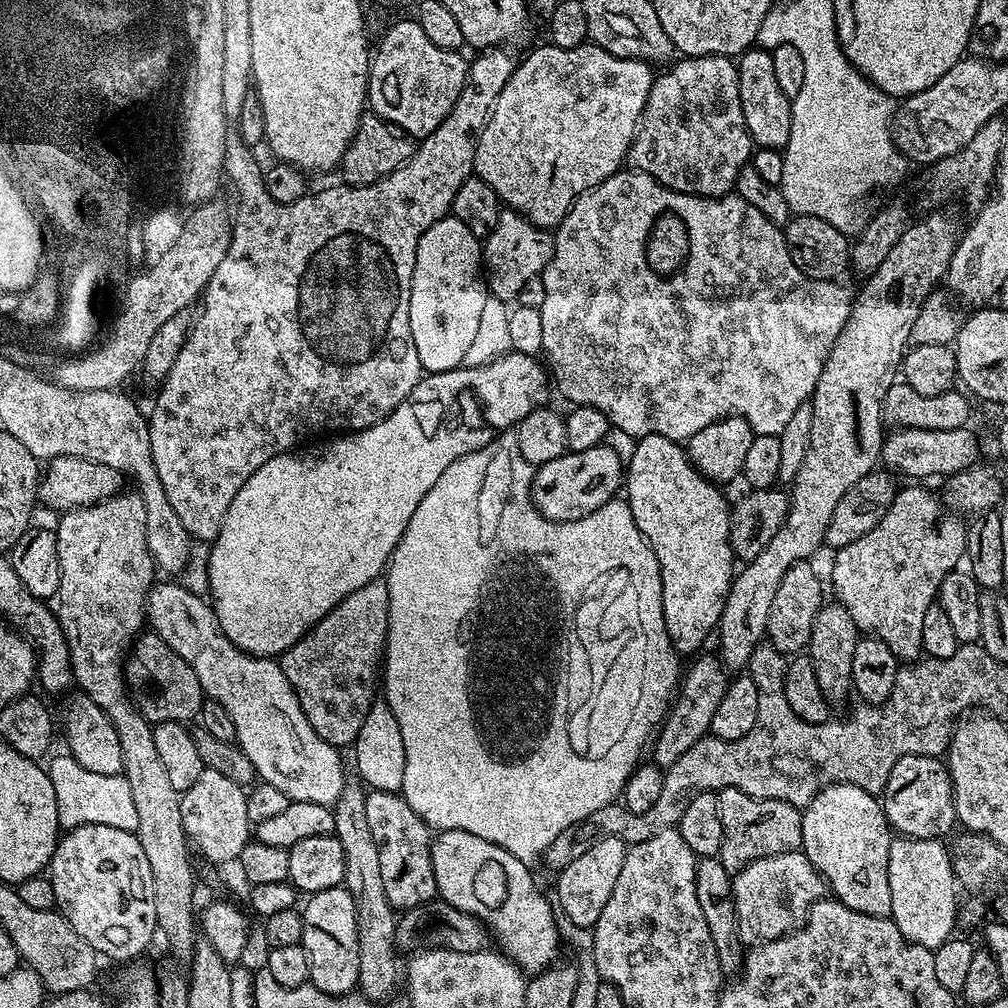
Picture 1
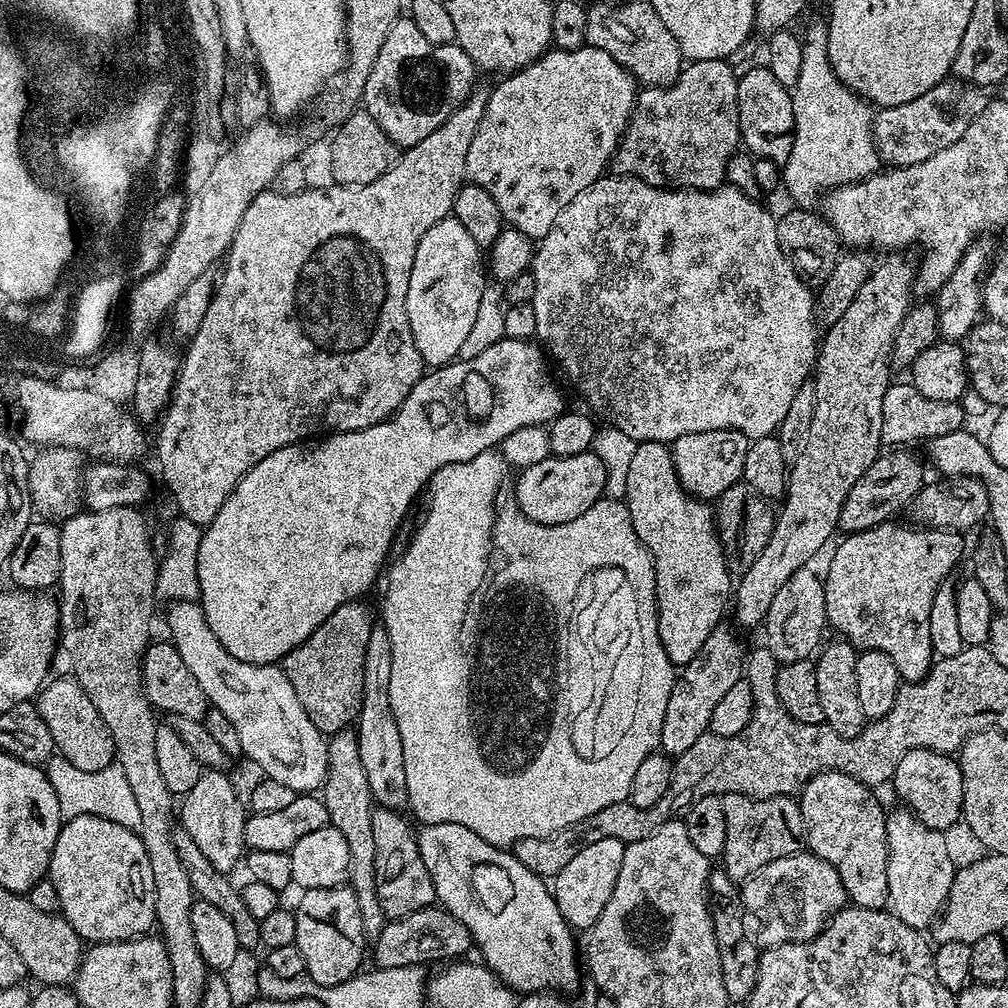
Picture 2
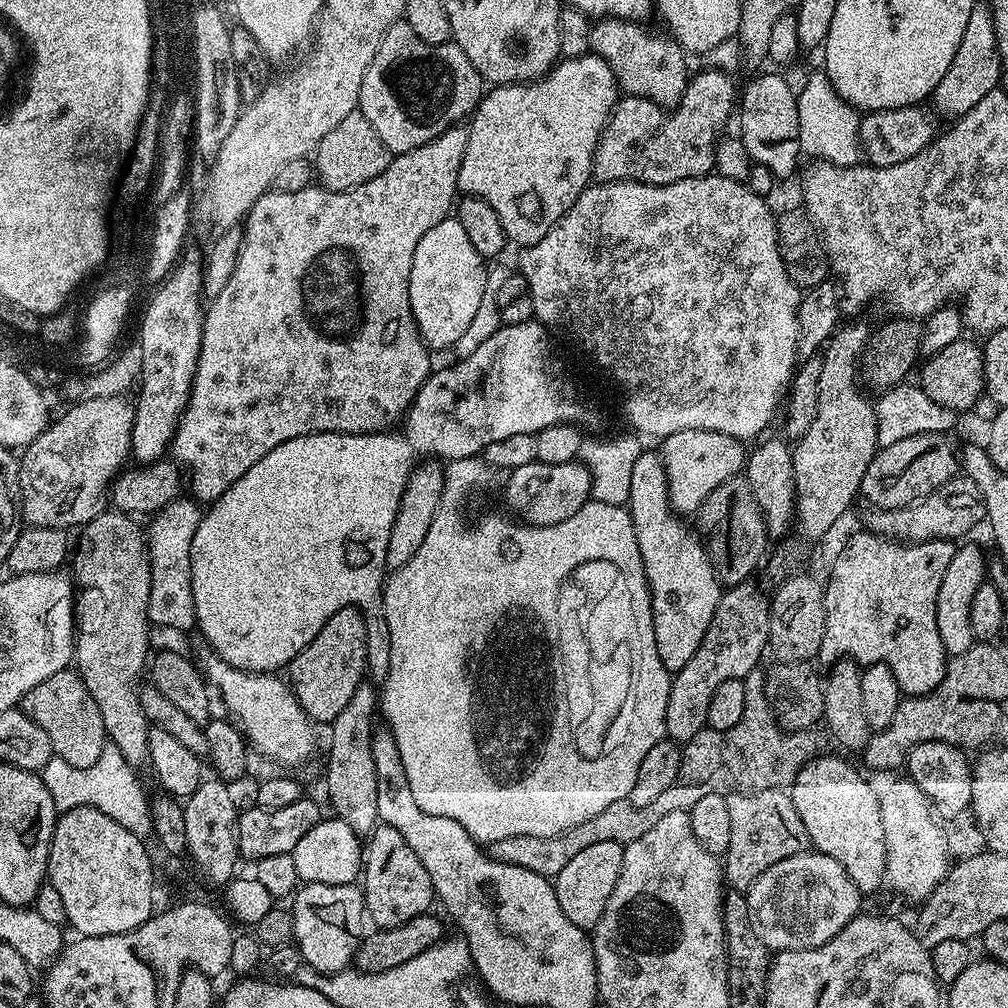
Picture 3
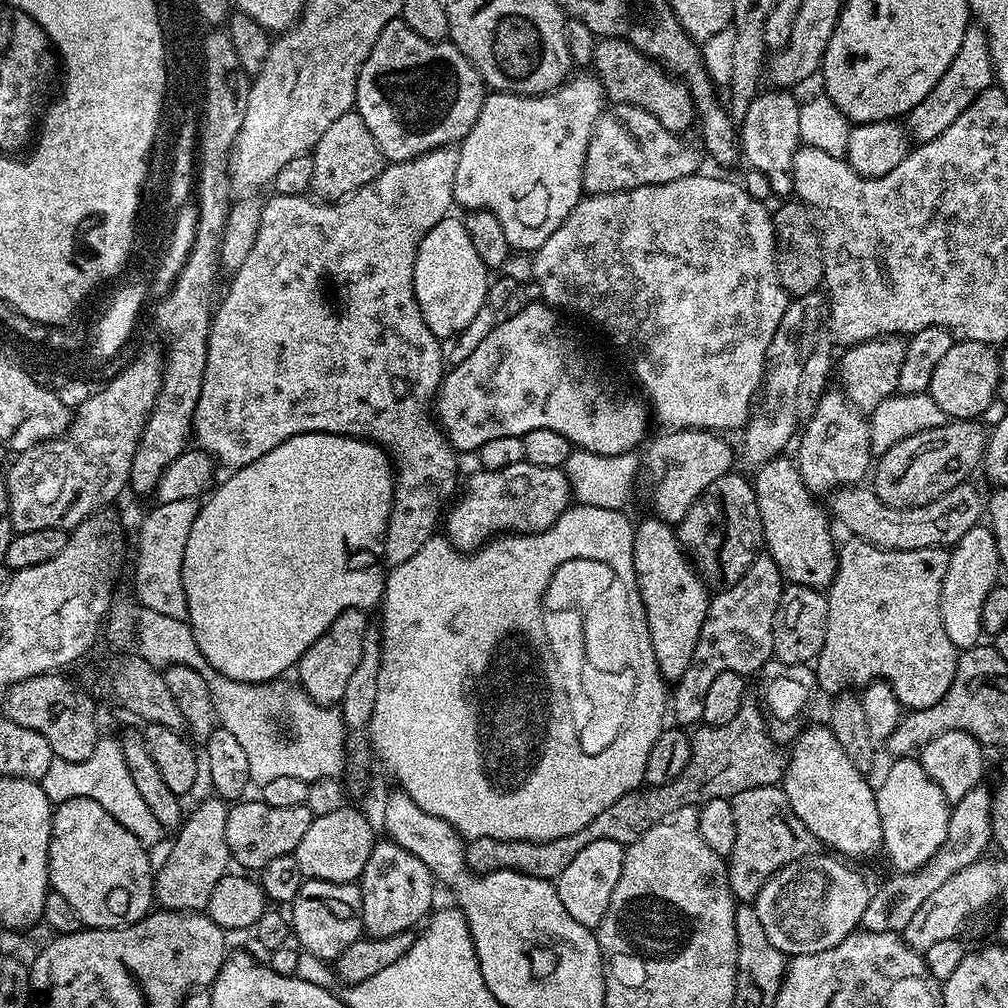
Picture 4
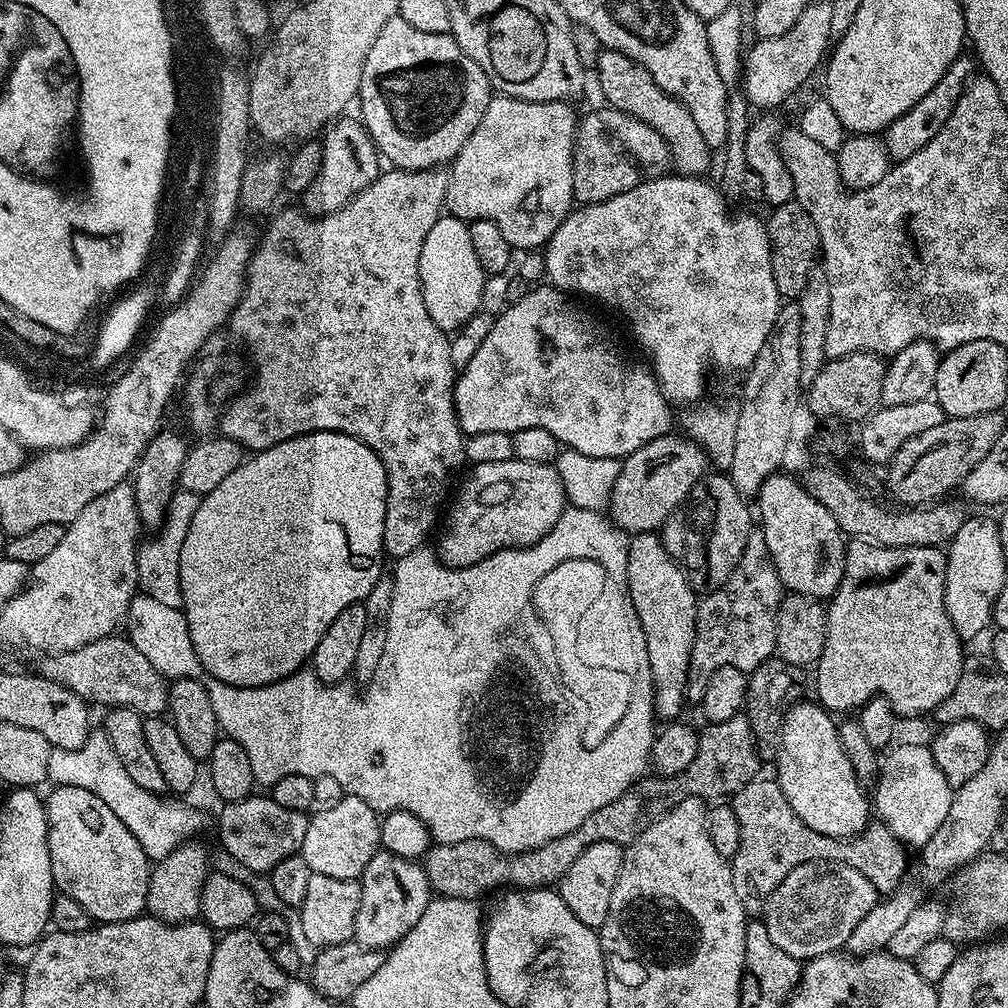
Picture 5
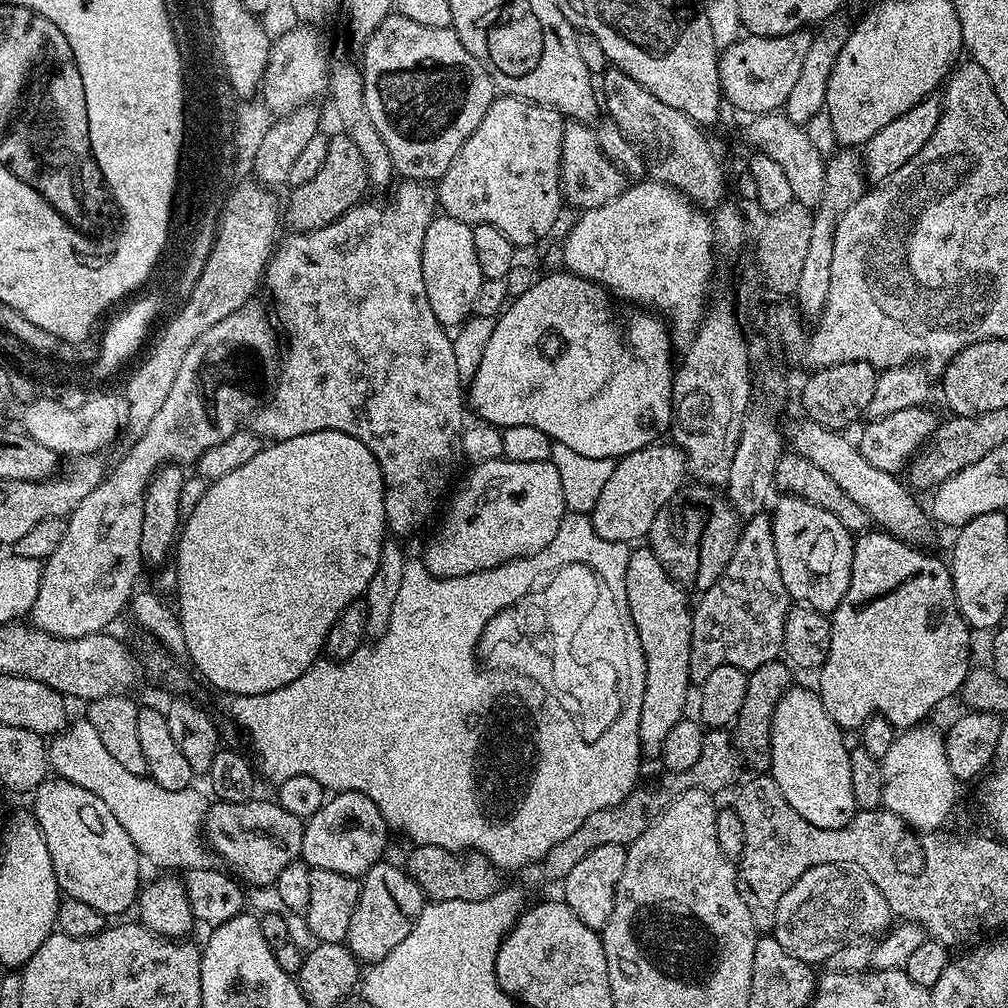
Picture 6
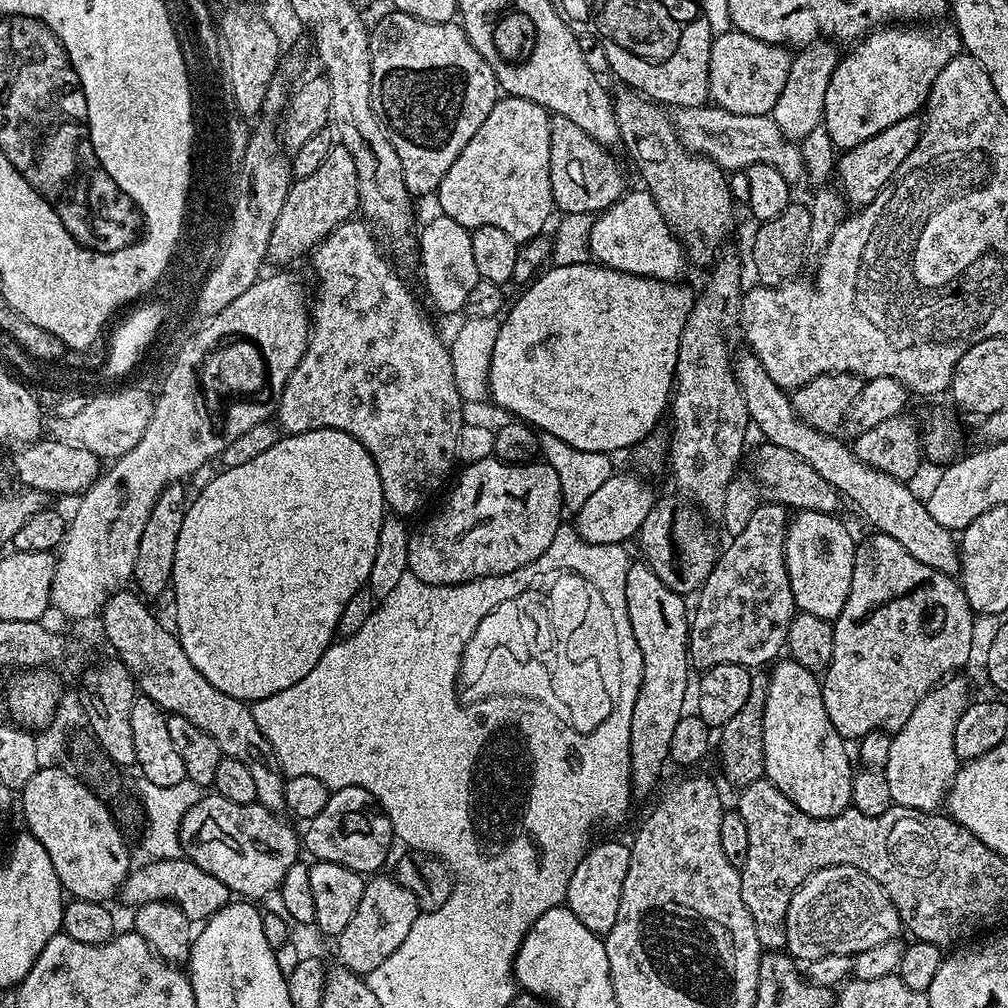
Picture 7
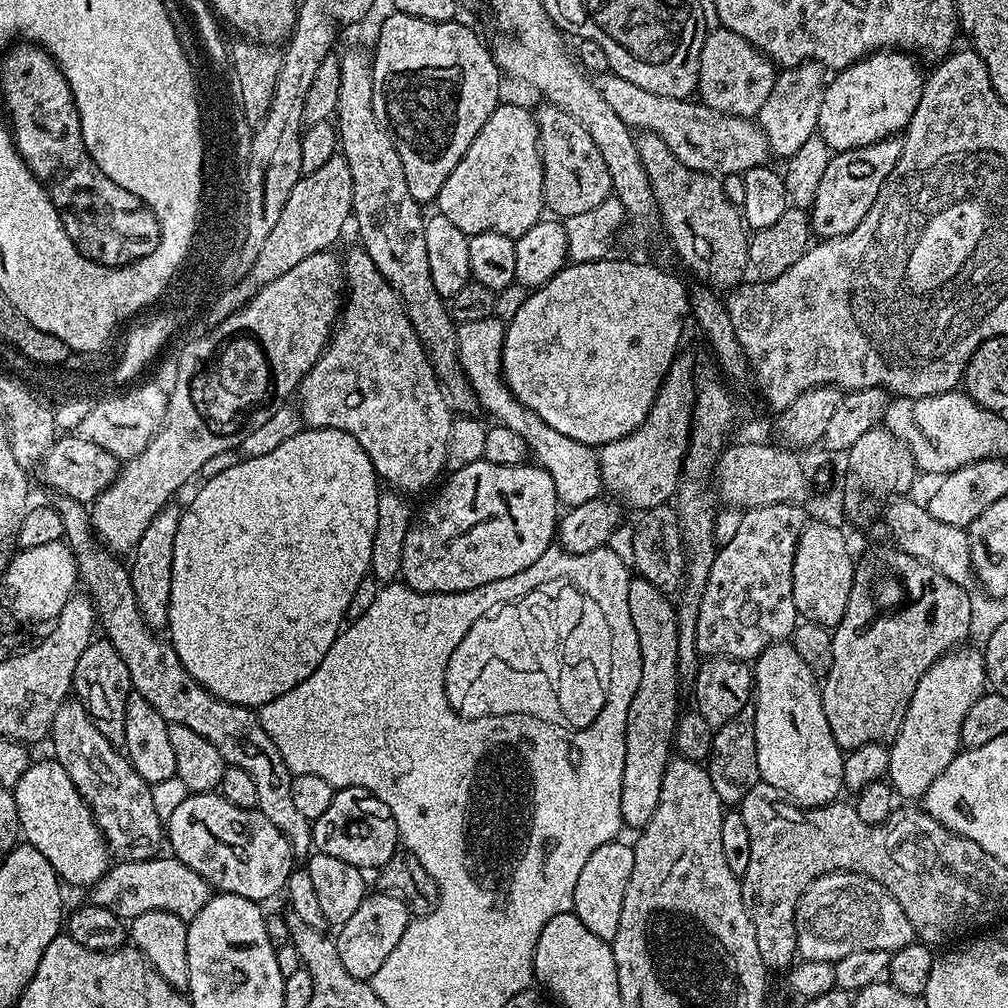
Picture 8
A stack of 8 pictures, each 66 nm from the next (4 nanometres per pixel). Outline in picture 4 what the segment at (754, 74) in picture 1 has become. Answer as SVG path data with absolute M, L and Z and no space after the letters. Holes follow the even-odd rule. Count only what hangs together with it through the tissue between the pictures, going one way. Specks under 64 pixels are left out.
M760 90L754 97L750 108L746 111L745 121L738 127L738 143L742 153L742 160L748 168L762 170L766 178L770 181L770 190L773 197L788 198L793 195L792 187L794 186L794 154L802 143L800 131L798 130L798 118L800 117L801 101L792 97L793 93L788 90Z

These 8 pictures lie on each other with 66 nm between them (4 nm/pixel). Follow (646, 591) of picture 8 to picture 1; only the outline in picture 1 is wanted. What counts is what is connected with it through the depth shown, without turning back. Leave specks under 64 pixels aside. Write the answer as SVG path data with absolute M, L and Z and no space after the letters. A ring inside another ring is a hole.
M641 436L635 441L635 448L626 460L626 499L630 506L630 514L634 514L634 522L638 526L638 530L646 538L646 542L654 550L654 558L658 558L660 563L660 573L662 574L662 614L664 615L664 625L666 626L666 634L670 638L670 642L674 646L674 650L678 654L684 652L692 652L696 654L701 651L700 648L708 640L708 635L717 631L720 619L722 618L722 610L726 606L726 598L728 592L732 588L732 577L734 575L734 553L730 543L730 522L732 515L730 513L730 500L723 496L721 489L705 477L696 469L695 464L688 458L687 451L677 441L666 438L665 436Z

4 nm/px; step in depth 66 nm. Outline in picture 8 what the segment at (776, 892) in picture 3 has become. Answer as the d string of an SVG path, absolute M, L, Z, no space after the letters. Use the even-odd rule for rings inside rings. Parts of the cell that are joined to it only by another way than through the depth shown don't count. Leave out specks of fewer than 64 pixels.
M831 872L819 876L802 894L796 908L796 951L800 960L835 962L858 950L894 953L913 943L910 918L878 882L857 872Z

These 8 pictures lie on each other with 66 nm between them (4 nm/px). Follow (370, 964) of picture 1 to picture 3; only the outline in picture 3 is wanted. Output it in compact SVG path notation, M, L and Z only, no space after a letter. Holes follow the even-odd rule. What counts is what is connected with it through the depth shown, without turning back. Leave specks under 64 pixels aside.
M365 682L354 690L350 703L342 709L342 714L332 721L332 741L328 744L328 800L339 819L344 820L360 837L364 838L376 827L378 814L378 774L374 774L374 754L372 753L372 719L378 716L378 692L371 683Z

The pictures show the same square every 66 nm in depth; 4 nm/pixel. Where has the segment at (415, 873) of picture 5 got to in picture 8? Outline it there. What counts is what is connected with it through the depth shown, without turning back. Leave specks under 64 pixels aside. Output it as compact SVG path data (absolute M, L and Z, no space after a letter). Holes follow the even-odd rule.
M376 890L376 893L365 895L362 906L358 906L358 910L354 910L352 917L346 923L339 925L338 934L335 933L334 939L338 946L338 958L342 958L342 966L346 966L346 971L354 974L354 978L359 980L371 981L374 974L378 974L382 962L386 962L386 958L390 958L390 950L394 950L394 946L398 946L398 942L402 942L402 934L410 923L410 908L403 900L399 900L396 896L391 896L389 892Z

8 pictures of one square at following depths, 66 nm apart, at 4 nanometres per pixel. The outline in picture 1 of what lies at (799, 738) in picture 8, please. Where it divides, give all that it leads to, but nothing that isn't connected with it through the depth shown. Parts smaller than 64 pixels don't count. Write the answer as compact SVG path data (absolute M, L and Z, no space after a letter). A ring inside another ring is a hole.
M831 784L816 793L800 821L804 857L818 870L827 891L850 910L891 917L888 859L894 833L884 816L883 803L853 784Z

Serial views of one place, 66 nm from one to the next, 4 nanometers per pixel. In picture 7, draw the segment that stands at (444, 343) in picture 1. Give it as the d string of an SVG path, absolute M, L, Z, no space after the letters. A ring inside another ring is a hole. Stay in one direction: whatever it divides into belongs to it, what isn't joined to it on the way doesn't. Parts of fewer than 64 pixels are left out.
M443 214L436 217L418 232L418 257L420 272L424 275L424 288L432 304L440 312L463 313L466 297L474 282L478 282L478 266L474 262L472 232L466 226L454 222L454 218Z

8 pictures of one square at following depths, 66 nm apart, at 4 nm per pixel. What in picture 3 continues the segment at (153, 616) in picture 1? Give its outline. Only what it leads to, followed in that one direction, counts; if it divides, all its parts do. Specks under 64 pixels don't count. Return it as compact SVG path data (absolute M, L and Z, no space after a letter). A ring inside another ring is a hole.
M204 650L198 659L199 667L202 669L204 679L209 685L224 699L224 704L228 707L227 715L242 729L249 745L253 749L256 748L261 757L267 758L269 761L280 764L304 764L312 756L312 747L316 744L316 736L312 733L314 729L313 721L302 710L302 706L298 702L298 698L292 693L292 685L287 679L281 678L279 675L270 672L247 672L246 670L238 670L234 666L230 666L225 662L217 652Z

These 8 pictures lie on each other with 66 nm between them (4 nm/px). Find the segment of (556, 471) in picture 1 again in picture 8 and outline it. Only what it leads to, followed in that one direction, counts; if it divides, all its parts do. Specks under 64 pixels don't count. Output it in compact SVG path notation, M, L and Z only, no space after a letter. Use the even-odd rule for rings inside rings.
M479 460L470 462L466 466L455 469L451 473L452 477L448 481L443 481L444 489L425 506L421 512L413 519L412 524L408 527L406 534L406 546L402 546L402 566L400 567L399 579L407 584L409 588L419 592L465 592L474 590L486 582L498 582L498 578L510 578L510 574L518 574L518 570L526 570L550 547L553 547L554 537L558 532L558 501L554 486L554 479L546 469L537 466L532 462L515 464L514 466L498 466L489 460Z

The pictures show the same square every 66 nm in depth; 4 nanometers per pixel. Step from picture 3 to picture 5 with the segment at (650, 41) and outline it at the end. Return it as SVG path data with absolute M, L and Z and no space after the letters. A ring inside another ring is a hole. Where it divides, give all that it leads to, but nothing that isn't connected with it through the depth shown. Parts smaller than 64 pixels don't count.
M601 51L594 69L596 80L600 83L600 92L611 107L622 110L626 115L646 122L668 143L668 155L673 169L681 176L700 178L708 168L708 159L714 156L713 149L708 147L706 138L698 131L694 118L690 118L690 110L682 106L638 62L626 58L621 52Z

